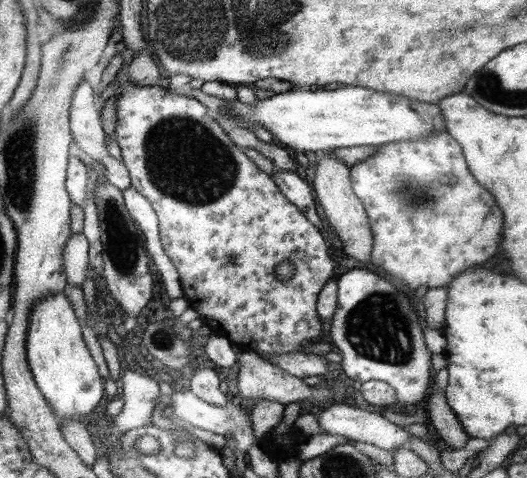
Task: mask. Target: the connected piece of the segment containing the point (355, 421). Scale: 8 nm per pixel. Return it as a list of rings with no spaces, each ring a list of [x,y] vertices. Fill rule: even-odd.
[[[332,404],[329,408],[321,412],[318,417],[318,423],[325,433],[341,435],[346,437],[351,443],[361,441],[376,445],[380,449],[392,450],[402,445],[408,445],[411,435],[407,430],[398,426],[382,416],[382,414],[374,414],[368,410],[362,410],[351,404]]]

